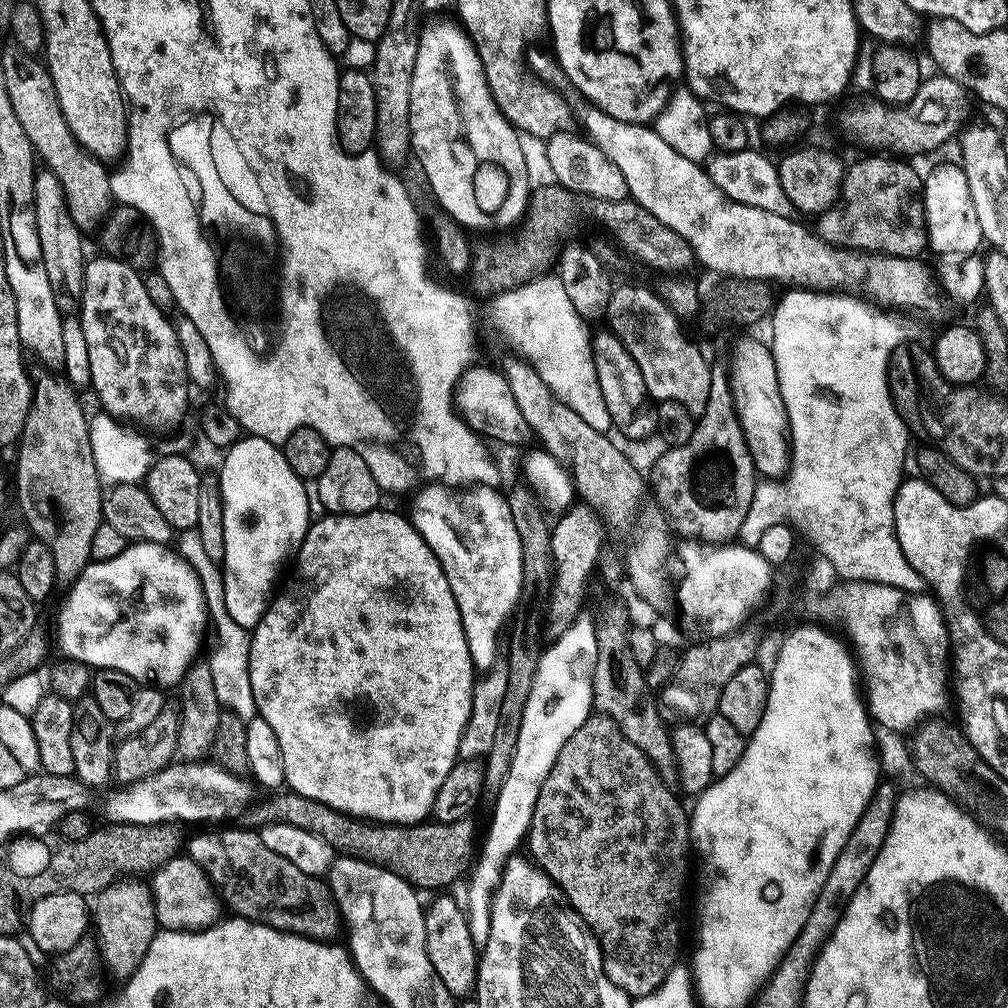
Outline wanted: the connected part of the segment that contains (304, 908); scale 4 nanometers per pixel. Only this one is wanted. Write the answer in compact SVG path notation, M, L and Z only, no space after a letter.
M236 826L221 827L221 832L200 832L188 840L187 858L208 877L217 897L227 907L229 904L237 917L266 924L279 932L335 937L332 935L341 931L342 921L327 883L319 876L302 874L298 866L262 846L259 831L232 827Z

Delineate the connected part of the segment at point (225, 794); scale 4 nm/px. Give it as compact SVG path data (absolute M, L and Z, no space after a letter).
M173 762L168 765L167 768L163 768L161 772L155 772L152 776L147 776L145 780L136 780L135 783L129 785L126 789L116 790L112 797L108 800L108 816L113 825L119 826L122 824L130 824L133 826L172 826L175 825L175 820L185 820L188 824L200 824L203 820L224 820L220 822L232 822L235 816L243 817L245 813L249 811L250 805L248 803L252 800L252 788L253 785L249 783L247 779L243 776L235 776L230 774L225 770L225 768L220 767L219 764L215 762Z

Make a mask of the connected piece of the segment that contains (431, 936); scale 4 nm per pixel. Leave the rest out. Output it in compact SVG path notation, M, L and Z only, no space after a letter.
M436 894L432 901L427 901L424 910L424 921L426 922L426 954L429 955L430 966L437 979L444 984L444 988L449 997L464 996L473 991L476 987L476 969L478 967L478 944L472 938L468 926L468 914L465 911L465 905L455 900L448 894Z

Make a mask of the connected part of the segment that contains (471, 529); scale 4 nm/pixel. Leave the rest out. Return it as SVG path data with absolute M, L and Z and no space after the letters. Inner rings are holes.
M478 482L465 487L464 497L460 497L459 487L443 487L421 487L413 495L415 505L408 512L412 525L446 572L446 582L450 582L458 602L472 667L477 673L488 674L496 664L496 651L502 648L500 631L511 618L516 603L522 600L522 546L503 491ZM455 564L460 564L460 572L452 569Z

